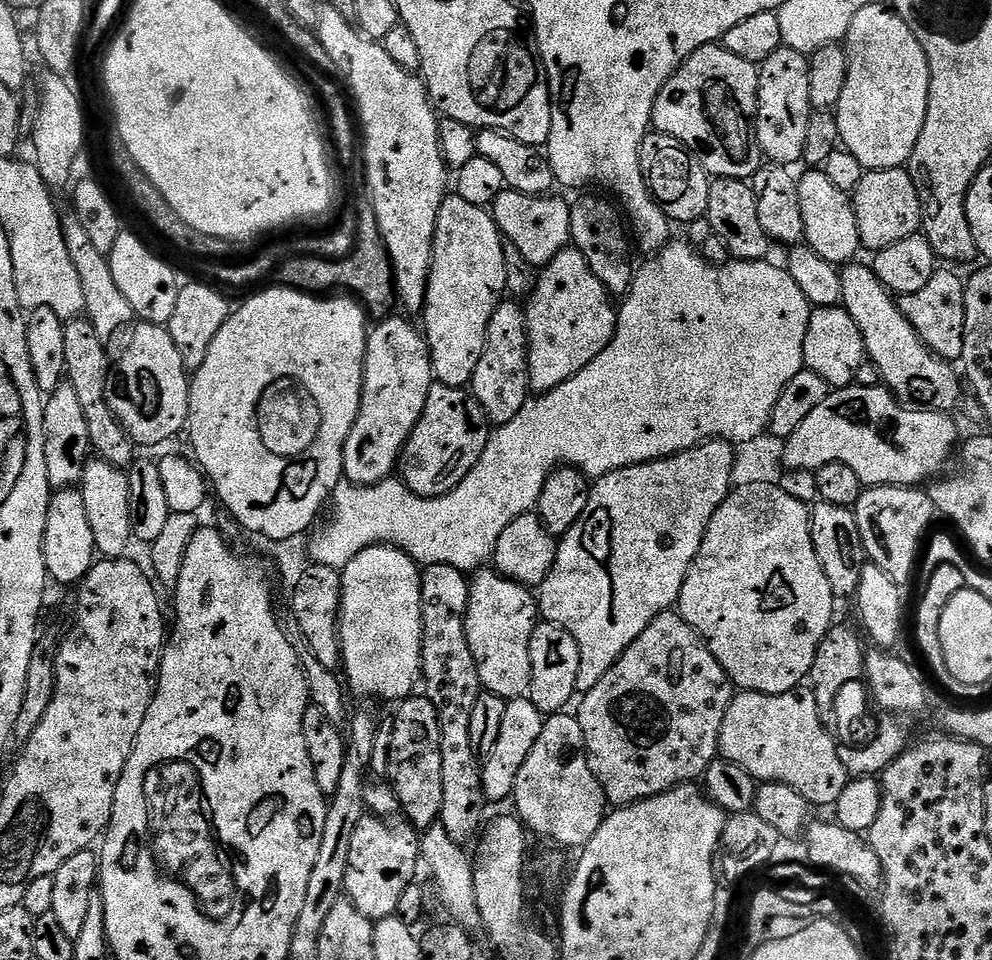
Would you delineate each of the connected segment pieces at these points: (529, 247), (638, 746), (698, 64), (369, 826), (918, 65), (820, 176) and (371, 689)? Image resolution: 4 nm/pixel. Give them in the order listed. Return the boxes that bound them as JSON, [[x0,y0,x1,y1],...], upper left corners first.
[[490,190,572,266],[578,614,734,806],[654,43,762,181],[344,814,422,920],[834,8,932,174],[798,170,862,266],[340,546,424,702]]

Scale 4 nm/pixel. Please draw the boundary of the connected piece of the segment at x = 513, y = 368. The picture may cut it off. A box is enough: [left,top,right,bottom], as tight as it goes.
[470,303,530,425]

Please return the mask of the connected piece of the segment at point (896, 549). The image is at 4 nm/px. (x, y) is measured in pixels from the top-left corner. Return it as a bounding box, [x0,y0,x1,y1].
[854,484,937,586]

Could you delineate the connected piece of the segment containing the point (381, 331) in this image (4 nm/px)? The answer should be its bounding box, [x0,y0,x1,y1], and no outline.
[343,318,434,488]

